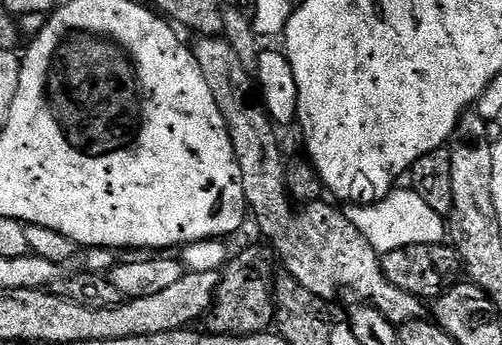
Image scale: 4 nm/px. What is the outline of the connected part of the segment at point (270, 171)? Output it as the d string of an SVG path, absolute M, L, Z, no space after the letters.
M198 36L193 39L192 49L194 51L194 59L196 64L200 64L200 72L204 72L204 80L208 80L208 88L212 92L212 100L216 100L216 104L220 108L220 116L224 116L224 124L226 125L226 131L230 133L230 139L232 140L232 148L236 152L236 164L240 164L240 180L244 180L244 196L246 197L246 205L248 207L249 213L252 215L252 222L262 229L262 234L267 243L273 248L277 257L286 265L285 273L289 277L294 278L304 287L308 292L312 292L316 296L330 300L333 299L332 296L337 290L351 290L355 294L355 299L361 300L363 303L372 305L376 307L384 316L388 316L388 320L395 324L401 324L404 322L410 322L413 318L423 317L424 311L422 311L422 306L424 306L423 299L412 296L408 292L404 292L404 288L396 288L396 284L392 284L384 276L382 271L382 259L380 257L379 251L372 248L370 241L363 236L360 232L360 228L356 228L356 224L352 224L352 220L348 220L348 216L341 209L338 211L337 205L329 206L326 200L319 200L316 202L311 202L309 204L303 205L298 208L298 211L294 211L295 207L292 205L291 199L288 197L286 192L286 172L283 163L278 163L278 157L282 154L282 146L278 143L278 134L274 131L275 123L272 121L270 123L270 118L266 115L266 110L264 107L258 103L258 98L254 95L254 82L250 79L251 71L245 66L240 60L240 56L236 56L236 48L232 48L232 44L226 41L225 37L222 36Z

